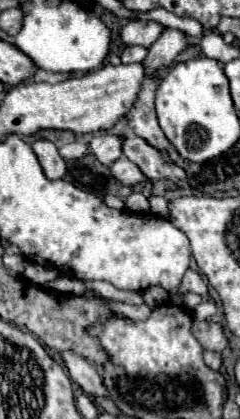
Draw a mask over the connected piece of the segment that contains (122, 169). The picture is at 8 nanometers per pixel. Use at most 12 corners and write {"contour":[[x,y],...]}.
{"contour":[[125,156],[111,164],[113,174],[121,184],[145,180],[133,162]]}

